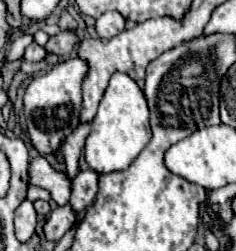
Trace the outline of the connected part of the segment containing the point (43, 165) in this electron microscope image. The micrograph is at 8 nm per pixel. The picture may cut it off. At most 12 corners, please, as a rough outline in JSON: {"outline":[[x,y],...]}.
{"outline":[[44,157],[32,159],[32,185],[48,189],[58,205],[70,201],[66,173]]}

